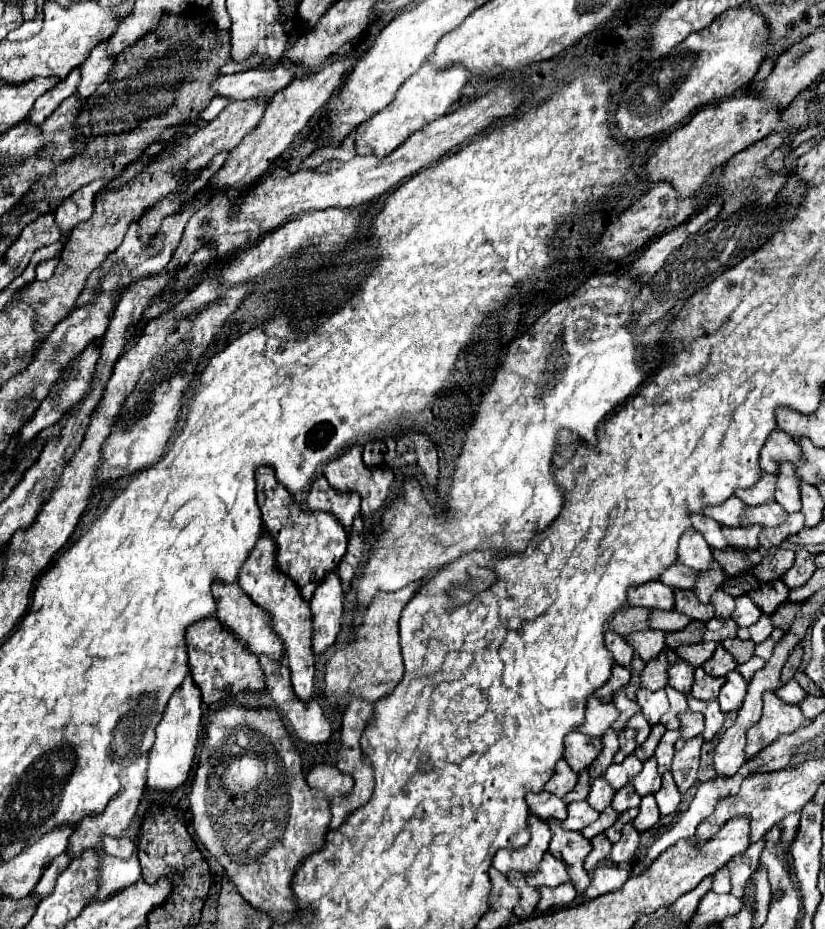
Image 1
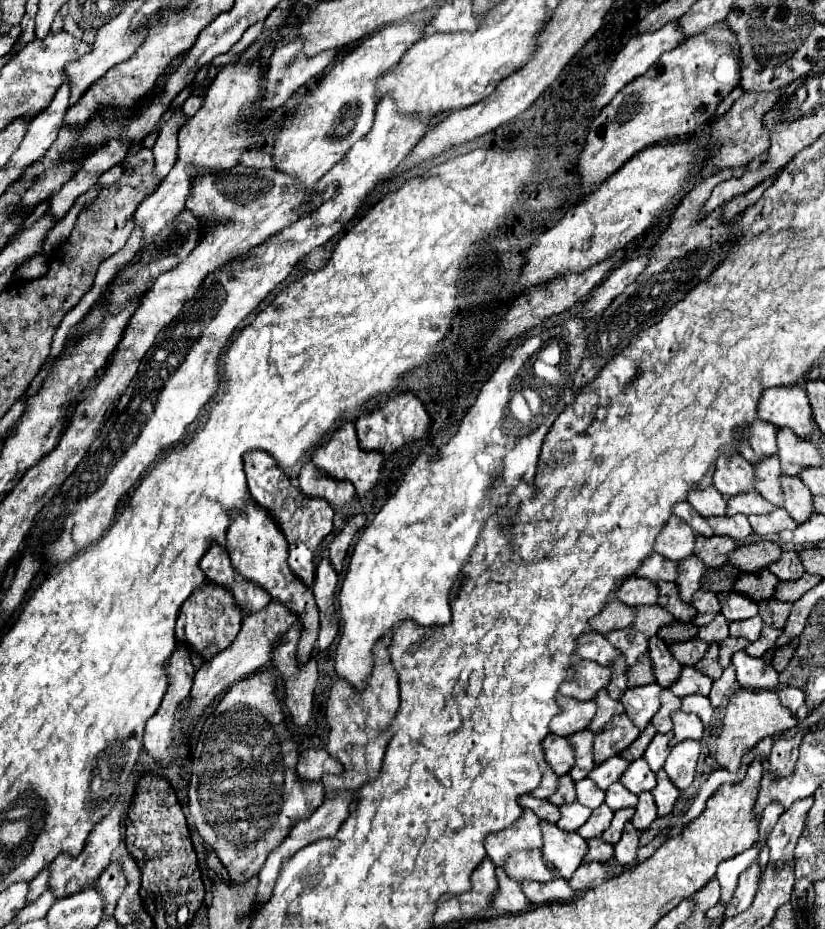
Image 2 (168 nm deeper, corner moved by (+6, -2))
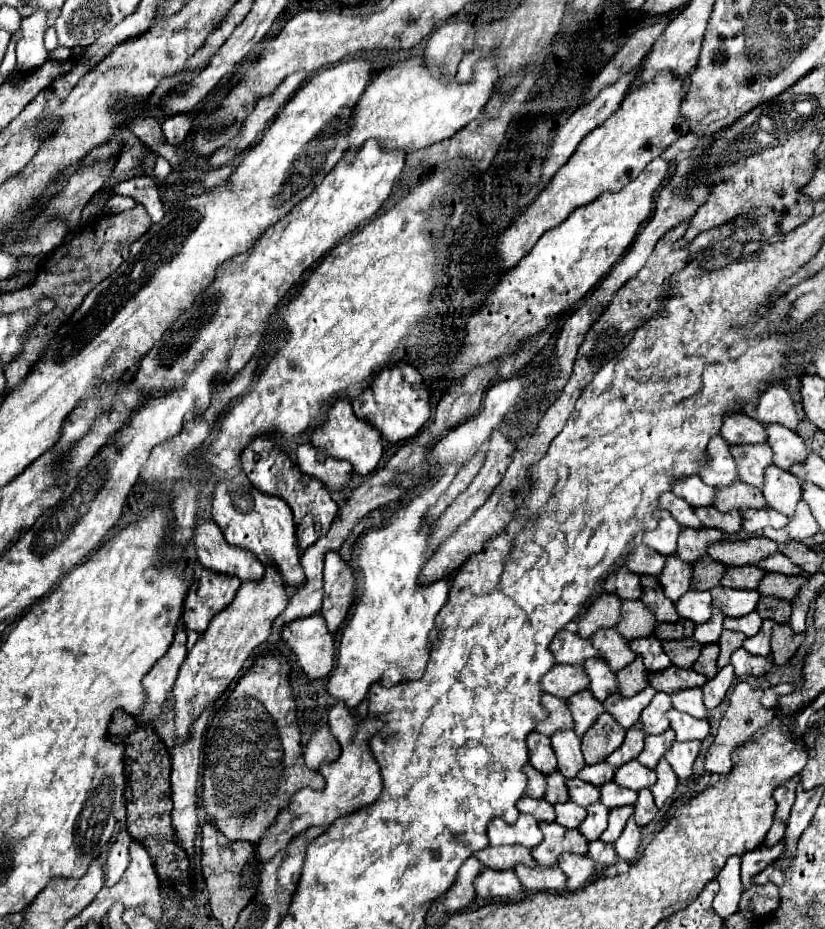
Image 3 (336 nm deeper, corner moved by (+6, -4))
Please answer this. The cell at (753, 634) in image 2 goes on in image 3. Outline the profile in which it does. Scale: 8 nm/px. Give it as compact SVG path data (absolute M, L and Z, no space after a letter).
M751 611L751 613L743 615L743 617L725 619L723 627L725 629L731 629L731 631L741 631L747 637L751 637L751 635L757 635L757 631L761 629L761 617L757 615L757 611Z

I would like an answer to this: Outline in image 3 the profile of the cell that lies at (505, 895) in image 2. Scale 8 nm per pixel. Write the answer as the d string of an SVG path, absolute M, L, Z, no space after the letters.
M483 869L479 877L475 877L475 893L483 899L493 897L505 897L505 899L521 899L523 889L519 879L515 877L515 871L495 871L495 869Z

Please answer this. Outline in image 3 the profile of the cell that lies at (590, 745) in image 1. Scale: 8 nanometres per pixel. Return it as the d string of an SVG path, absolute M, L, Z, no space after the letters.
M533 731L527 737L527 749L529 749L529 763L535 769L539 769L545 775L557 769L557 757L553 753L553 747L547 735L539 735L537 731Z

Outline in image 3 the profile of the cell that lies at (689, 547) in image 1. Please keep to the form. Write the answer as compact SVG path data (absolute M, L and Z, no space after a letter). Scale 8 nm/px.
M657 509L655 513L657 517L657 527L643 533L643 543L655 551L659 551L661 555L673 555L677 549L677 537L679 537L679 523L671 517L671 513Z

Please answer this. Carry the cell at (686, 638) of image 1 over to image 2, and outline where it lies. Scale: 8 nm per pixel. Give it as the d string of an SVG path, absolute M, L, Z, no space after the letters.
M675 621L667 627L661 627L657 631L657 637L663 639L667 645L673 645L677 641L689 641L693 637L697 637L697 631L699 627L695 623L681 623L681 621Z

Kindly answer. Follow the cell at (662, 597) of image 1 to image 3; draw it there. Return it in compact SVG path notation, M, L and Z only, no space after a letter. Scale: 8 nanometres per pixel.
M621 567L621 569L613 571L613 573L605 579L603 587L605 587L605 591L609 591L609 593L617 593L619 599L639 599L639 597L643 595L639 575L631 573L627 567Z

